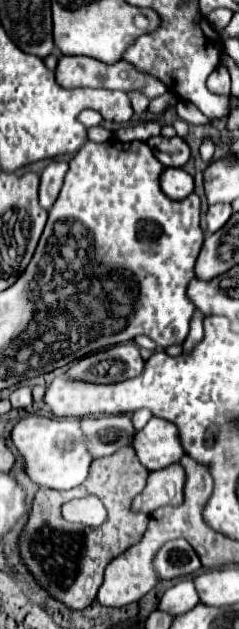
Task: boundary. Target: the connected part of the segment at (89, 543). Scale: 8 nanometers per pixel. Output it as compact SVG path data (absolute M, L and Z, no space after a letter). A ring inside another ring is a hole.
M122 446L112 456L94 458L88 478L80 486L64 492L38 490L34 494L26 526L18 536L18 548L24 566L28 568L28 572L34 576L34 580L42 590L46 590L52 598L56 598L70 610L84 610L94 602L98 588L102 586L108 556L110 560L120 556L124 550L134 546L146 532L148 516L134 514L130 510L134 496L144 490L146 478L148 470L136 458L134 448ZM88 494L96 494L108 510L108 520L100 528L70 524L60 514L60 506L66 500Z

